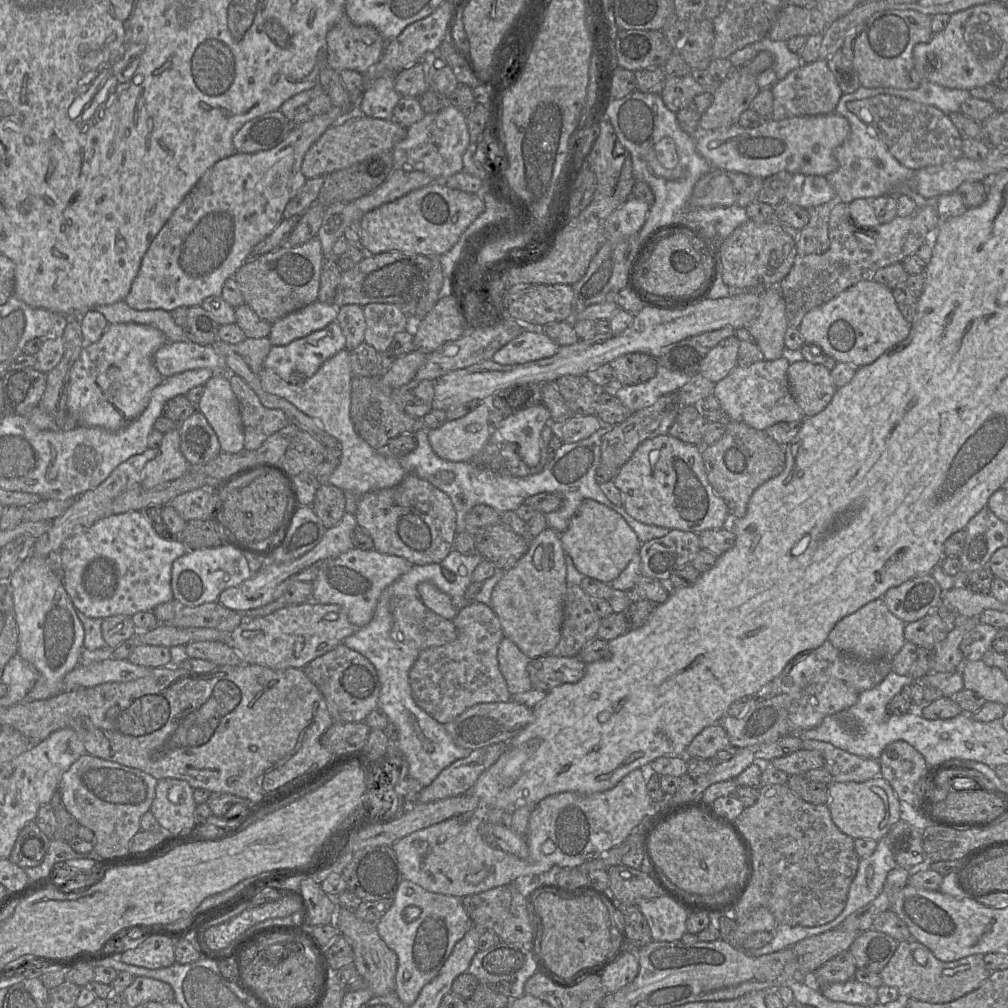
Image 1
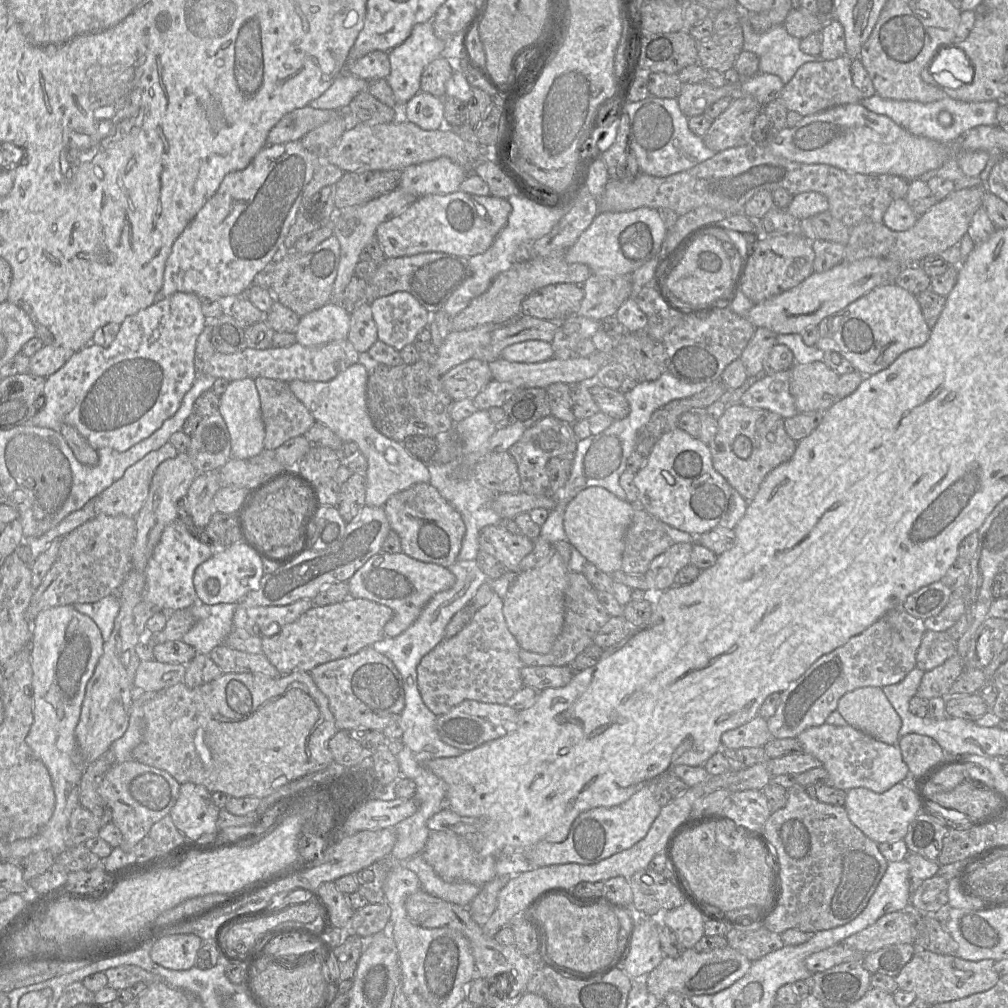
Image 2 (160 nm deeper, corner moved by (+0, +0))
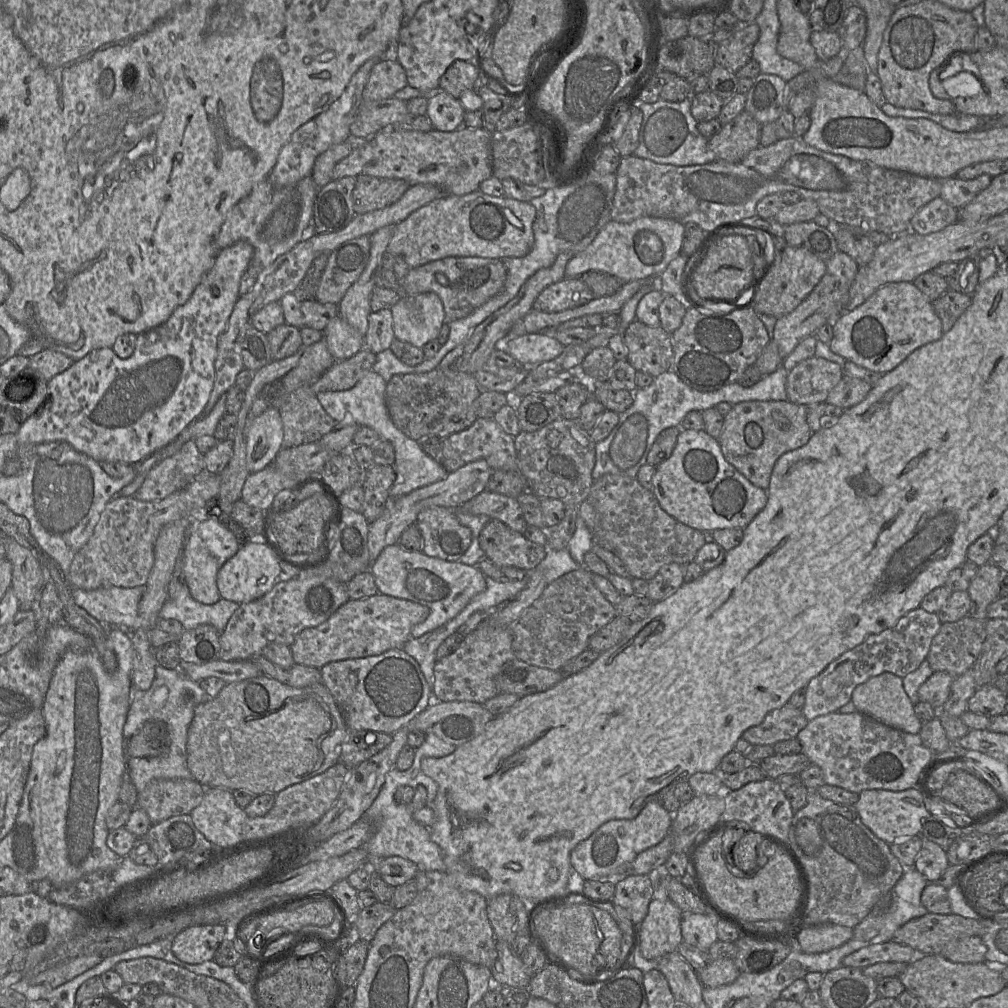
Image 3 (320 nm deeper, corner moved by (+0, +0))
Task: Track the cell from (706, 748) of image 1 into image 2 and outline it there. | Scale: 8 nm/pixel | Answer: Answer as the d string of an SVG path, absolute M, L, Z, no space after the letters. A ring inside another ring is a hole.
M760 716L724 732L721 736L722 748L737 750L747 747L763 747L774 739L768 729L767 719Z

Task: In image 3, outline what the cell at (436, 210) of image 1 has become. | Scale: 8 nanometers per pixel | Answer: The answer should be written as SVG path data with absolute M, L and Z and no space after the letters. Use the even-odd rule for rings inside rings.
M477 190L466 195L447 194L434 199L397 223L388 242L387 251L402 256L410 268L446 257L520 258L534 245L532 225L536 209L529 202L507 197L494 197Z

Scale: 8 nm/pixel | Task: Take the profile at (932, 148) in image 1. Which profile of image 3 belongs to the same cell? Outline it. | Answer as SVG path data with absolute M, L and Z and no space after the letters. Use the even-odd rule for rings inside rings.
M983 174L969 180L957 177L944 179L939 197L950 205L960 209L985 190L990 185L992 178L987 174Z

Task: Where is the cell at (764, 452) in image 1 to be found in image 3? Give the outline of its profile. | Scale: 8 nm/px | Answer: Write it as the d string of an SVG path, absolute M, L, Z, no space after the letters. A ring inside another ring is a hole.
M749 401L733 405L724 416L717 439L725 460L754 486L767 490L776 461L785 453L807 444L812 431L807 423L807 406L790 401Z

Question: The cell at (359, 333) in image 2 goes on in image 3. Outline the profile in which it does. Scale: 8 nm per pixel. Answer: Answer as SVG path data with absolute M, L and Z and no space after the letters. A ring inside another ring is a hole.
M390 309L371 312L368 317L368 329L363 336L363 348L377 354L389 349L395 339Z

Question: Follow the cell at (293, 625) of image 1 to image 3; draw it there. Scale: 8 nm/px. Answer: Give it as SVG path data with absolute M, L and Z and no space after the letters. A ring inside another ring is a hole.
M380 593L349 600L322 624L301 631L290 649L295 664L318 669L333 661L379 655L391 649L402 649L412 638L412 628L425 621L429 614L427 606Z

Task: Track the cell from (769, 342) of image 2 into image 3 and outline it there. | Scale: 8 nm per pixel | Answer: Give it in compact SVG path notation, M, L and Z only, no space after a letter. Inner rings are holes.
M838 251L825 261L826 272L806 299L791 313L777 319L771 341L774 342L780 357L784 360L798 343L809 336L815 336L816 331L839 318L849 295L850 287L860 266L848 254Z

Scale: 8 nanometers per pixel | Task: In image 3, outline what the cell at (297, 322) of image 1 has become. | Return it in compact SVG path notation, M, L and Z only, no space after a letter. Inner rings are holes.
M340 315L322 330L322 339L336 361L353 357L363 348L363 337Z

